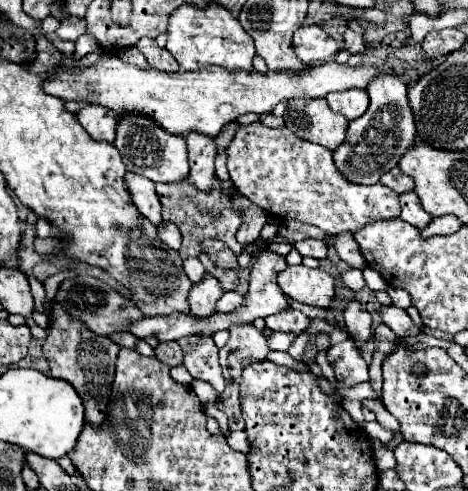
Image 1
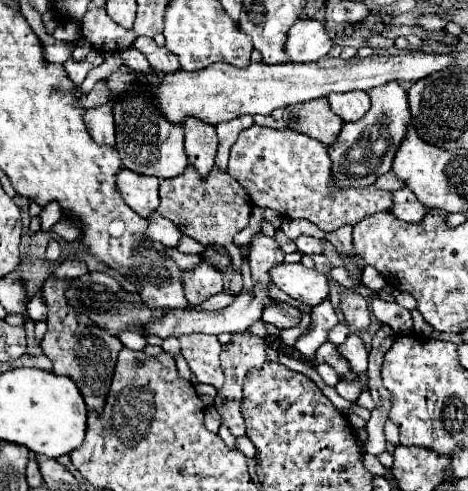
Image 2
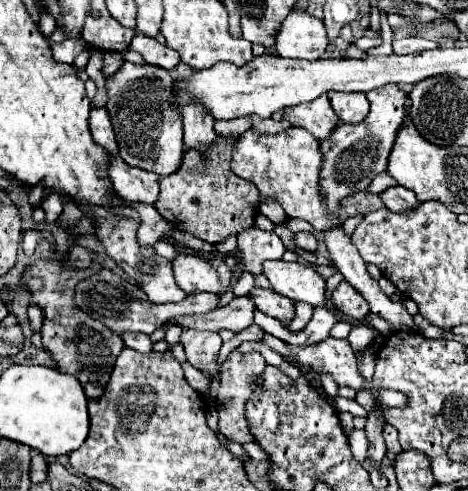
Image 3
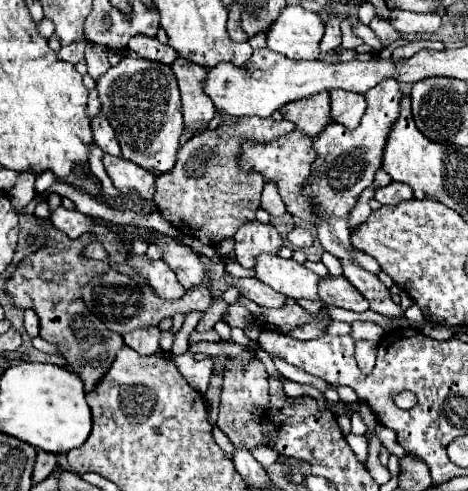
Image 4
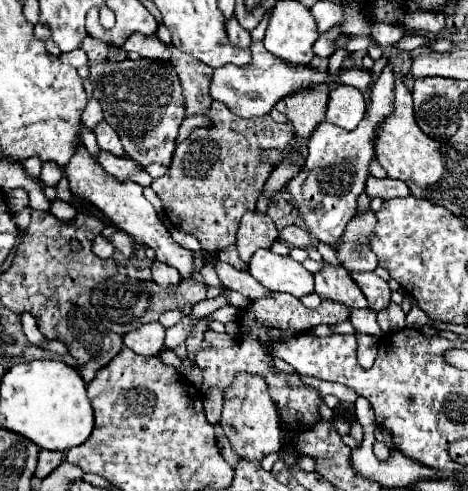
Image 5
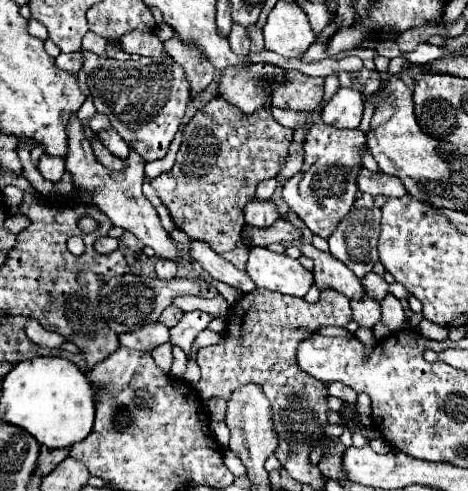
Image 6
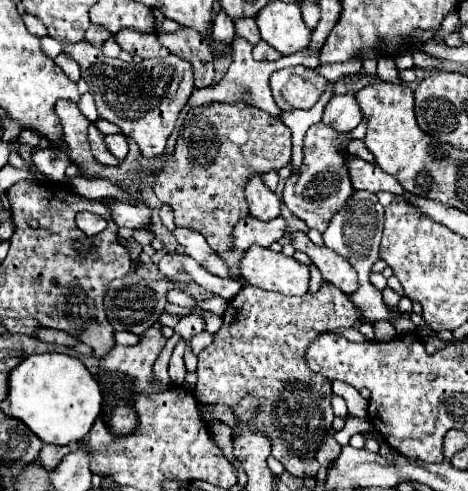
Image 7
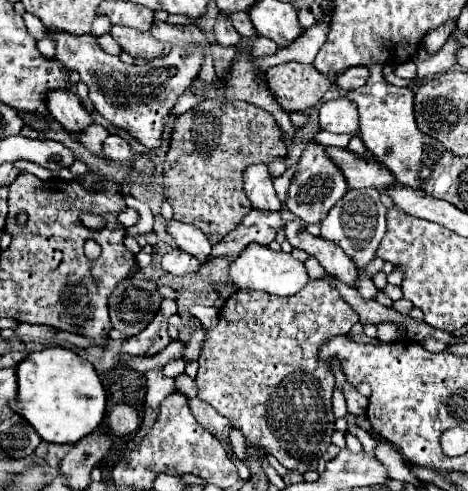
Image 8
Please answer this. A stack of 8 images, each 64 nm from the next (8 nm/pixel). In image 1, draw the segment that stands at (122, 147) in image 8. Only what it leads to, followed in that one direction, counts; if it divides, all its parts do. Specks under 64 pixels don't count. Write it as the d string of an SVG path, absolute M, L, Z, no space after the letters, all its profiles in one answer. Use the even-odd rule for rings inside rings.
M86 106L76 114L76 120L84 130L88 128L88 134L96 140L114 142L116 137L117 116L108 108L98 106Z

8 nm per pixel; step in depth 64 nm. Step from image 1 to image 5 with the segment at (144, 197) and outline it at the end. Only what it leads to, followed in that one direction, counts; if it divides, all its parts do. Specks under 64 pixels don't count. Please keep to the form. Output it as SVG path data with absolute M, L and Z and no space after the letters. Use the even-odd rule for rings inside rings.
M102 150L102 152L98 154L98 162L100 162L100 166L102 166L110 176L114 176L118 182L128 182L128 180L132 180L132 182L136 182L136 184L142 186L142 188L150 186L150 182L152 182L150 174L148 174L144 168L140 168L134 160L118 158L118 156L112 156L112 154L108 154L108 152Z

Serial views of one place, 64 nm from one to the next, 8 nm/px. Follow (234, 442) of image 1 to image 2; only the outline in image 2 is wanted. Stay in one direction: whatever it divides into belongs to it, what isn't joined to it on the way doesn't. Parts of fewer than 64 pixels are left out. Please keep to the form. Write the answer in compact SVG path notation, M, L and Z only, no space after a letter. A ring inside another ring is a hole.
M246 436L236 438L236 448L246 456L246 458L256 458L256 448L250 444L250 440Z

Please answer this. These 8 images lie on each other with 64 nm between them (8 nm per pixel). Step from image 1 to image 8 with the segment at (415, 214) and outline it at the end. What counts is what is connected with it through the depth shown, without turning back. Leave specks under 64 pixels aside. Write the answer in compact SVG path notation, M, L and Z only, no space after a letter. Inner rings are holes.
M326 148L326 152L340 164L340 170L344 172L344 178L348 180L350 188L376 188L384 190L396 184L394 176L374 160L364 160L360 156L354 156L350 150L342 148Z

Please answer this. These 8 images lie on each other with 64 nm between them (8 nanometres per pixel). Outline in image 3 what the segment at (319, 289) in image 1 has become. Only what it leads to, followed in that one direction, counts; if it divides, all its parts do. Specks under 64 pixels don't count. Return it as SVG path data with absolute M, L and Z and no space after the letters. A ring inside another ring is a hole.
M284 260L264 262L264 276L278 294L294 300L320 306L326 300L326 280L310 266Z

